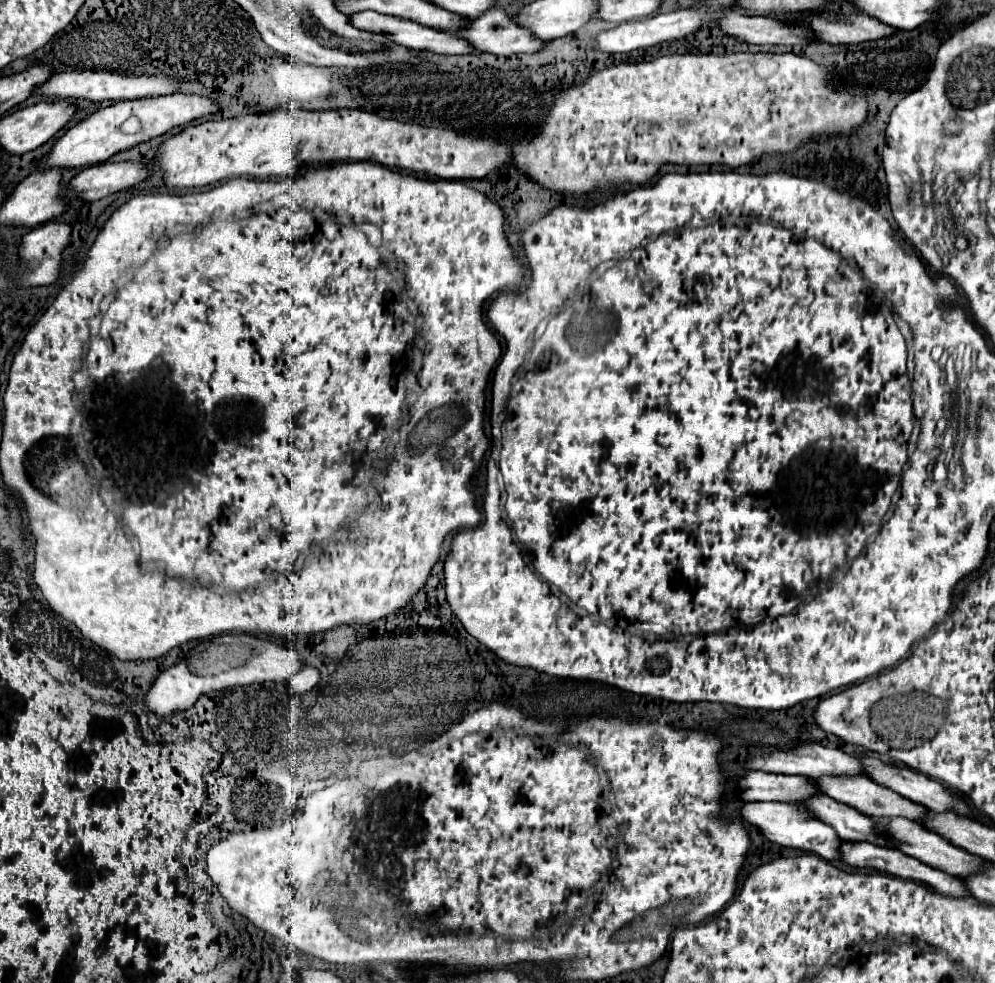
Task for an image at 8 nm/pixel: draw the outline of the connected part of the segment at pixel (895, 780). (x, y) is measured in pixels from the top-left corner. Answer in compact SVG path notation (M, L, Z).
M871 756L859 758L859 760L863 764L863 772L879 786L887 786L887 788L895 790L897 794L903 794L905 798L927 806L929 810L939 812L939 810L947 810L947 806L953 806L953 810L959 810L959 814L971 816L969 806L961 798L955 798L939 782L935 782L919 772L913 772L909 768L885 764Z

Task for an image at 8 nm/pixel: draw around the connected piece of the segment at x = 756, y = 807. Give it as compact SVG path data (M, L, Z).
M755 802L755 804L743 804L739 814L745 822L749 822L751 826L757 826L765 838L769 838L771 842L775 842L779 846L807 850L807 852L813 852L829 862L839 858L839 854L837 854L837 848L841 844L839 836L833 832L831 826L813 818L805 806L779 804L779 802Z

